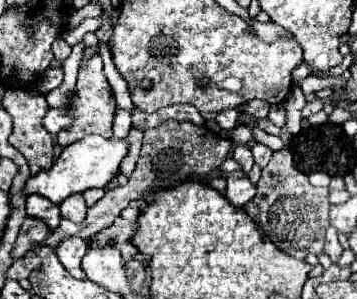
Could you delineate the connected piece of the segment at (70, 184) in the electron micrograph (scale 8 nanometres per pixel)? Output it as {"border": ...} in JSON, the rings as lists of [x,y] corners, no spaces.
{"border":[[[86,136],[82,140],[72,142],[62,150],[58,160],[50,170],[40,170],[36,176],[30,176],[22,194],[28,198],[30,194],[40,194],[54,204],[60,204],[64,198],[76,192],[86,192],[90,188],[106,188],[118,170],[118,164],[128,152],[126,140],[118,138],[102,138],[102,136]]]}

